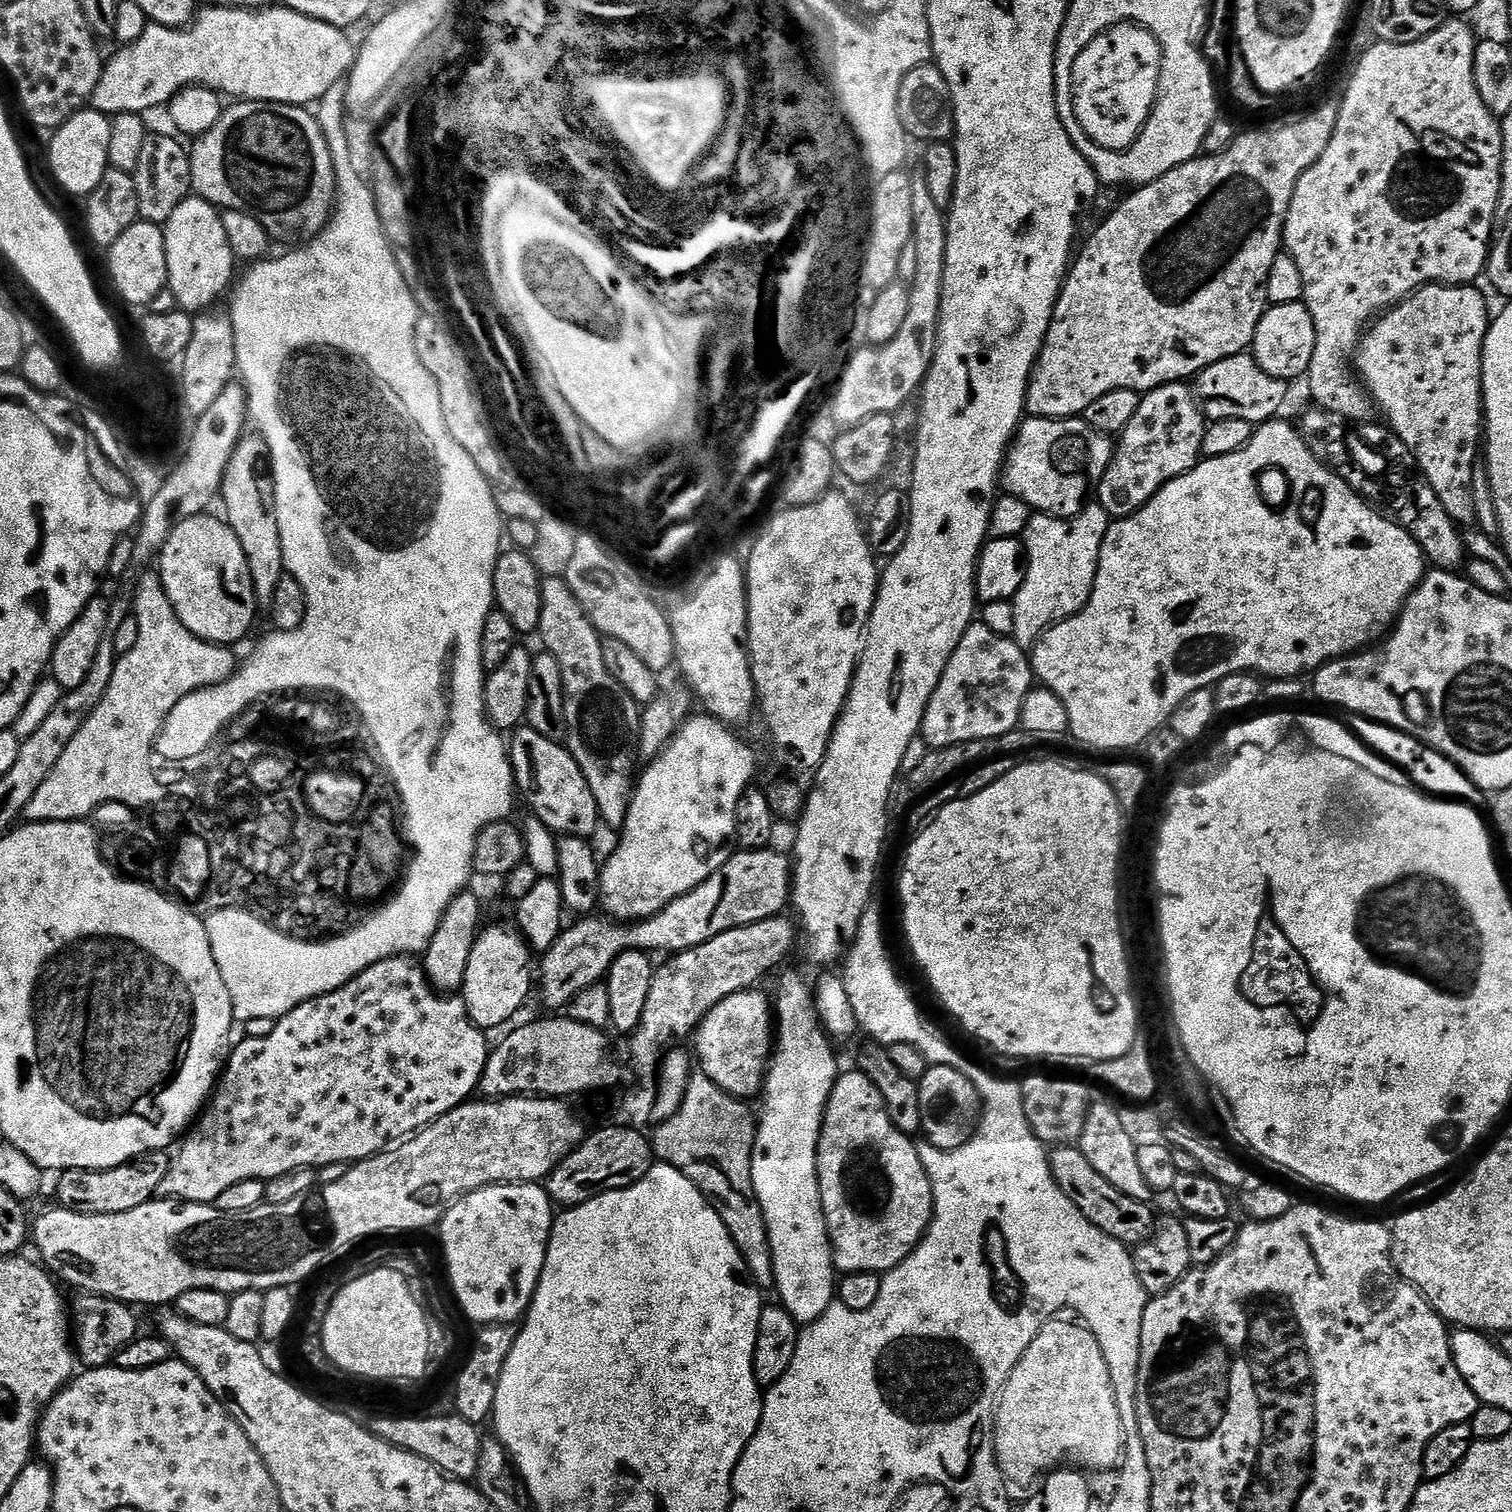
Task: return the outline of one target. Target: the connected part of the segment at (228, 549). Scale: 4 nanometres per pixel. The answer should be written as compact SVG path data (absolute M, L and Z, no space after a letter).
M203 514L186 518L169 534L164 548L159 552L158 575L178 618L198 638L208 644L236 646L256 620L258 605L254 594L254 582L250 578L250 566L246 566L246 554L242 542L234 534L227 519L219 515Z

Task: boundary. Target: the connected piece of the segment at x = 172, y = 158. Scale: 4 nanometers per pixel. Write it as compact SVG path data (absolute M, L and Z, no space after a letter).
M149 134L146 142L142 142L142 154L138 158L138 166L132 181L136 187L139 219L145 224L163 226L170 218L170 214L174 214L174 210L178 210L178 206L182 206L182 202L193 195L190 170L192 157L189 149L183 148L179 144L181 141L175 135L172 136Z

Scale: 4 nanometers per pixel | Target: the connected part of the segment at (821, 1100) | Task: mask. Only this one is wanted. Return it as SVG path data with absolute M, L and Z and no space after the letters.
M796 972L783 973L774 996L774 1047L762 1089L764 1105L760 1112L758 1108L752 1181L768 1227L776 1275L774 1292L800 1326L816 1321L834 1303L838 1292L838 1269L832 1258L816 1173L816 1146L838 1075L831 1046L816 1017L810 984Z

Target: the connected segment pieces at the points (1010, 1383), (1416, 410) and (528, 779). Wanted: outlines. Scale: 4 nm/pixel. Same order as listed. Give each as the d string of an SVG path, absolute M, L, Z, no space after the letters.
M1055 1320L1036 1333L1034 1342L1030 1342L1022 1358L1012 1367L996 1401L994 1416L990 1433L994 1459L1011 1483L1013 1480L1016 1484L1028 1484L1035 1476L1040 1478L1059 1469L1065 1463L1063 1460L1077 1460L1081 1465L1076 1464L1084 1470L1115 1469L1121 1463L1125 1436L1106 1358L1097 1340L1078 1328L1068 1327L1067 1322Z
M1426 284L1423 288L1417 288L1411 296L1399 304L1387 309L1363 333L1360 346L1356 349L1354 357L1355 367L1358 369L1359 379L1362 381L1369 397L1380 407L1382 415L1388 419L1387 427L1396 433L1396 437L1412 450L1412 456L1416 459L1416 468L1421 476L1426 477L1434 494L1438 494L1438 502L1446 509L1446 514L1456 521L1457 525L1468 526L1475 521L1474 498L1472 497L1472 483L1474 482L1474 466L1478 462L1482 452L1482 425L1484 424L1484 383L1482 382L1482 354L1484 353L1484 339L1488 333L1490 315L1488 316L1488 304L1484 301L1482 293L1476 286L1467 284Z
M527 726L515 729L511 736L510 759L514 784L519 795L521 792L525 802L532 807L531 815L537 816L557 837L592 838L596 824L601 823L600 811L594 802L594 794L590 794L586 778L582 778L578 762L574 762L567 747L561 741L546 738L546 734L538 734L538 730Z

